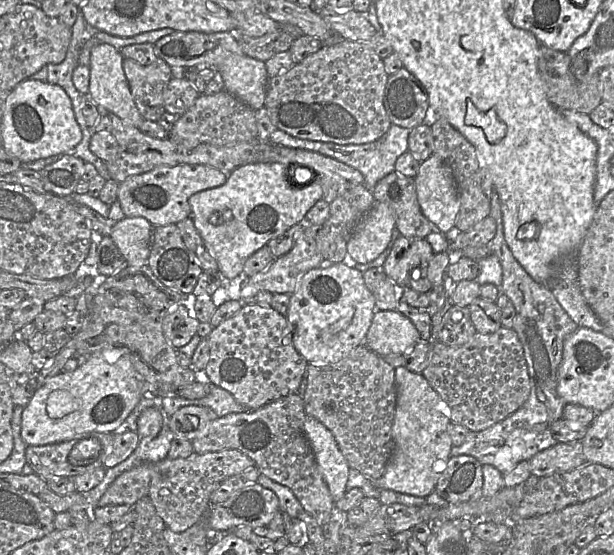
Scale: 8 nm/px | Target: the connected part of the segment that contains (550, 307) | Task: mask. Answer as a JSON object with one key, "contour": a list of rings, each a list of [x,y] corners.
{"contour":[[[493,188],[490,216],[496,221],[497,227],[494,239],[487,246],[502,265],[501,293],[509,297],[516,310],[514,330],[524,349],[531,392],[525,404],[512,415],[482,431],[470,431],[462,445],[452,447],[451,456],[472,456],[481,465],[490,464],[505,475],[514,470],[520,462],[530,461],[537,453],[558,443],[551,433],[551,425],[562,419],[567,405],[557,392],[558,369],[563,358],[565,340],[579,326],[562,308],[552,290],[536,282],[512,254],[505,240],[504,224],[497,223],[497,201],[497,191]]]}

